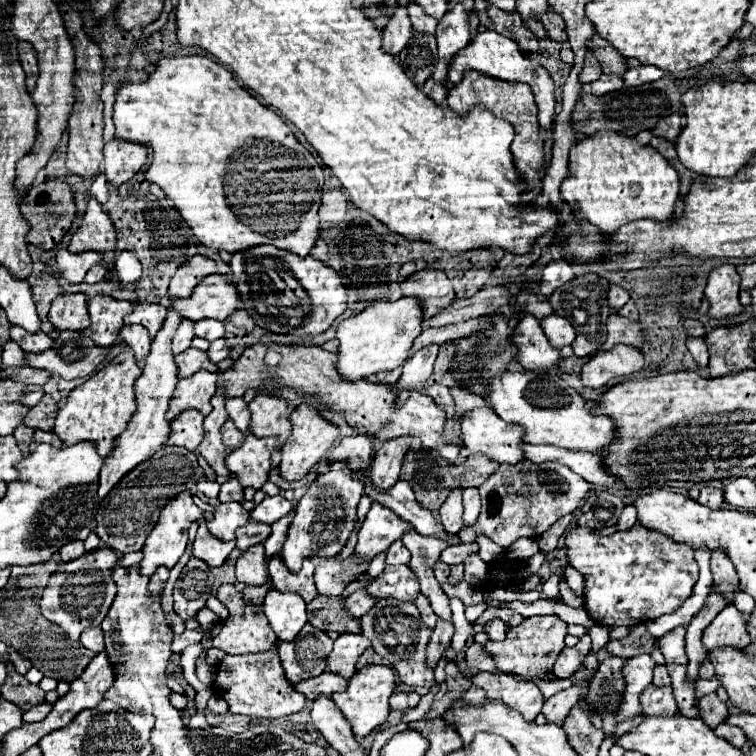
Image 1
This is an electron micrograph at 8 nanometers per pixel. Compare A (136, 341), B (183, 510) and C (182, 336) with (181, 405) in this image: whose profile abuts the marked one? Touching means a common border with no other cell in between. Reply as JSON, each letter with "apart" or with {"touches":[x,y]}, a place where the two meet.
{"A":"apart","B":"apart","C":"apart"}

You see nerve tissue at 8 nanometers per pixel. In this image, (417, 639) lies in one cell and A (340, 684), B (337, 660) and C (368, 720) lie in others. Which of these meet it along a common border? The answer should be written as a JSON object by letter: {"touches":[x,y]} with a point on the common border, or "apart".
{"A":"apart","B":{"touches":[367,638]},"C":{"touches":[392,669]}}

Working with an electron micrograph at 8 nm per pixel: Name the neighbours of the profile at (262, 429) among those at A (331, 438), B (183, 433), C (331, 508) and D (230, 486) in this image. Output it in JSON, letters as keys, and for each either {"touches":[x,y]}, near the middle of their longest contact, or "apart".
{"A":{"touches":[290,430]},"B":"apart","C":"apart","D":"apart"}

